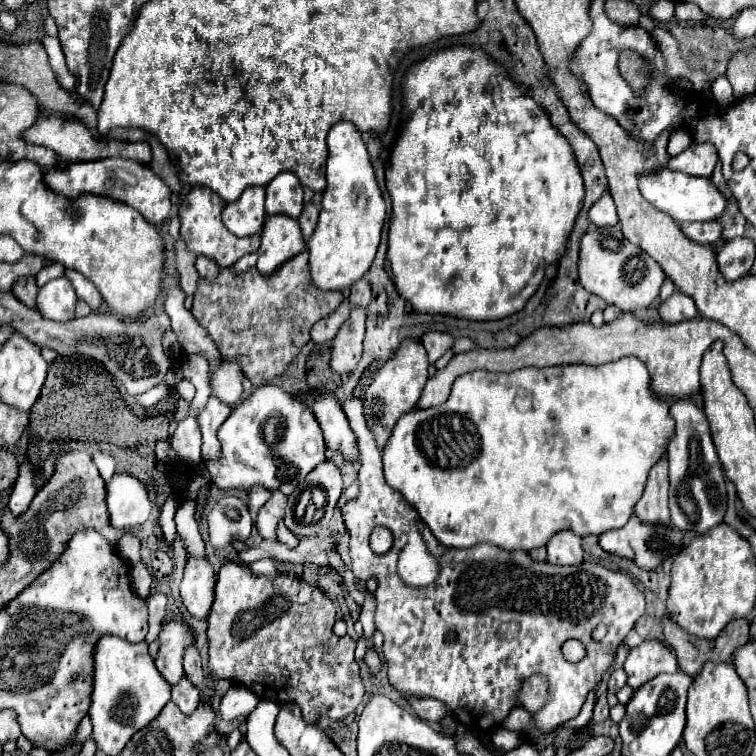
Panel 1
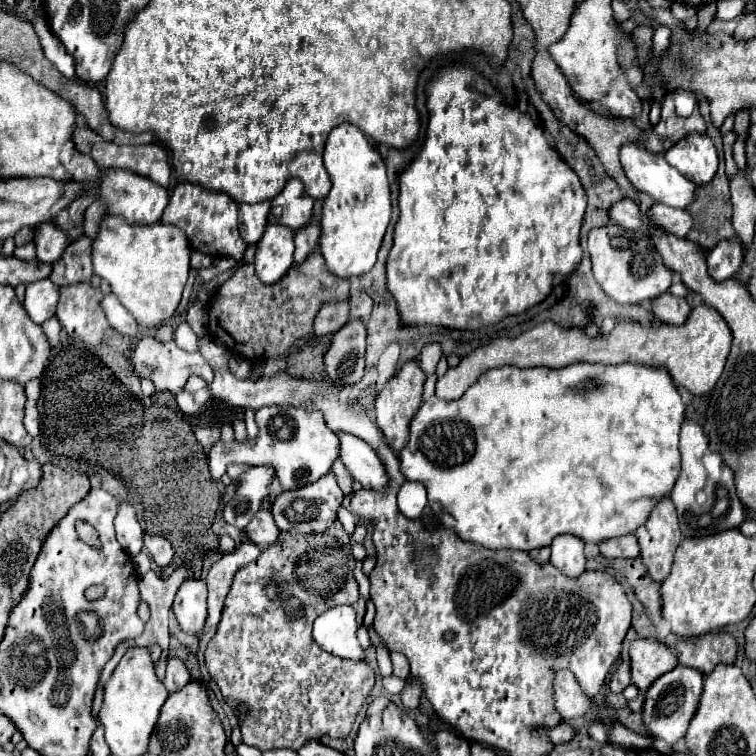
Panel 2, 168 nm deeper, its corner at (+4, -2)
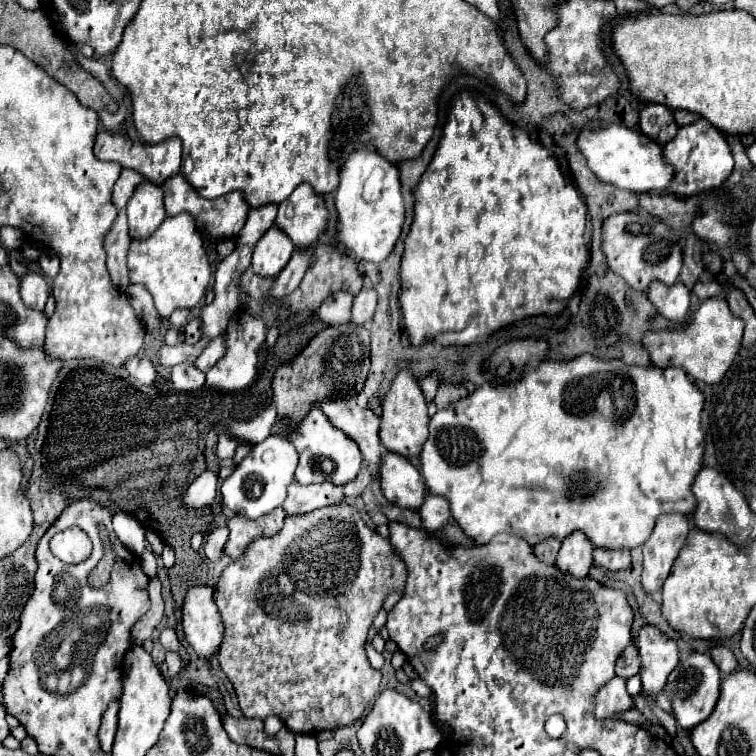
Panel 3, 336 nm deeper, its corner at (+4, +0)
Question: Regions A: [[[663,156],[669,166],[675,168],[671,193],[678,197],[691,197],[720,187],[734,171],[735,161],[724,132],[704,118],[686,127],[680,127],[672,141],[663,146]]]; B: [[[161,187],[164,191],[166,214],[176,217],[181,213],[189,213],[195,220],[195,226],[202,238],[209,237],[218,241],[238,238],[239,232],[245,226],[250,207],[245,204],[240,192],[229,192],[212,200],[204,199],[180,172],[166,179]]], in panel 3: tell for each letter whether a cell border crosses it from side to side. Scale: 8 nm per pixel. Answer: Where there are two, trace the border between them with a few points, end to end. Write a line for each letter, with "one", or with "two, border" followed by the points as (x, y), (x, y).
A: one
B: one

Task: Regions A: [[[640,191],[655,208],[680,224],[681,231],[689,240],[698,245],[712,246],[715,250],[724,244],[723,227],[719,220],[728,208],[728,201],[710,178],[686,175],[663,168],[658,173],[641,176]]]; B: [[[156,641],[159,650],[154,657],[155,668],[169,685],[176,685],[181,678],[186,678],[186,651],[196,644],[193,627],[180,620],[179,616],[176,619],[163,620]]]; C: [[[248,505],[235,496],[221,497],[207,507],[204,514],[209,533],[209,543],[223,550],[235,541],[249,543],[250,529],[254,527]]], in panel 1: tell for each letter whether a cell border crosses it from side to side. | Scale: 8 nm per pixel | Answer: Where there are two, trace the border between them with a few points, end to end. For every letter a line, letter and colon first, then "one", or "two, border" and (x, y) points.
A: two, border (718, 221), (716, 219), (704, 222), (688, 221), (680, 224)
B: one
C: one

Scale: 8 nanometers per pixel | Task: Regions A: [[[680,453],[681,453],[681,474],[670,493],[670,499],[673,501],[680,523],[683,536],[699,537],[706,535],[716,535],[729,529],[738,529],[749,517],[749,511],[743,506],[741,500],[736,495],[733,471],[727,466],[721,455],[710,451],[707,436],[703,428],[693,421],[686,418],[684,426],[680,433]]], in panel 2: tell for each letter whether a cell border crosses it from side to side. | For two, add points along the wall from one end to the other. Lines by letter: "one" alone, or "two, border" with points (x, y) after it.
A: one

